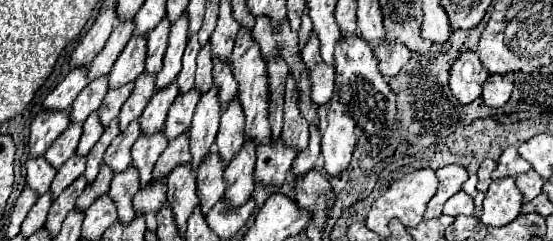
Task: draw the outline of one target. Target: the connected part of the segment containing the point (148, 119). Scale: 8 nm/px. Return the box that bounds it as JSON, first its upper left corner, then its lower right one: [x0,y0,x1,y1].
[140,83,178,135]

